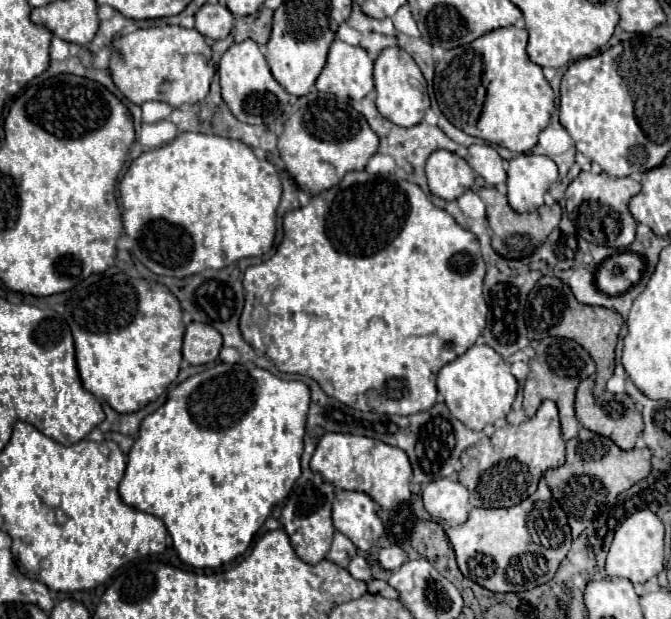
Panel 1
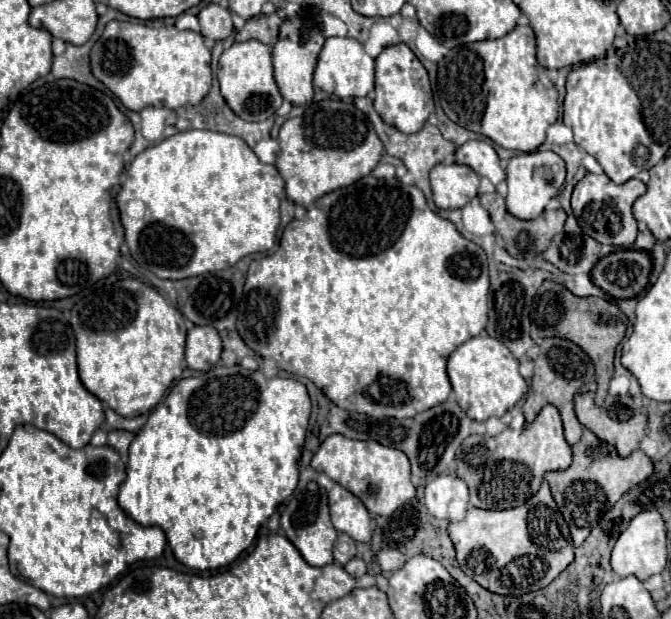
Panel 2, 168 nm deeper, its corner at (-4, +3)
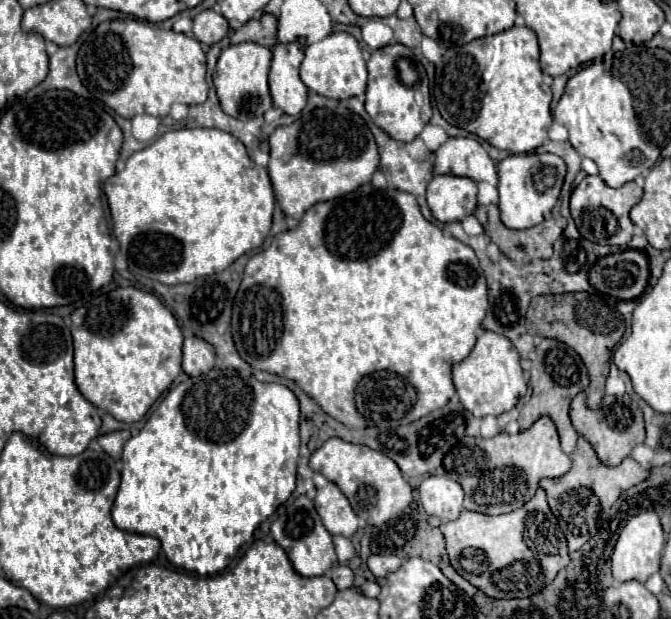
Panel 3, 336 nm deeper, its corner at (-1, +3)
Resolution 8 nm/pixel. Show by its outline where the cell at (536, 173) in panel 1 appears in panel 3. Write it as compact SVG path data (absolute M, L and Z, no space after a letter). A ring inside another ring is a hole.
M530 153L530 155L508 155L498 163L498 193L500 193L500 219L508 229L530 229L544 221L544 215L552 211L558 201L566 175L566 163L552 153Z

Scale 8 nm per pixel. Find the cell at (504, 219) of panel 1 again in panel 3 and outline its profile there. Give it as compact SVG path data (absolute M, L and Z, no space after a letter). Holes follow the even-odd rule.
M496 205L478 207L474 215L482 223L482 227L484 227L486 235L490 237L490 241L496 243L500 247L500 251L510 261L516 261L516 263L522 263L522 261L528 261L528 259L550 259L552 257L552 245L562 235L562 231L566 227L566 219L564 217L550 217L550 219L546 219L544 223L540 223L536 227L530 227L530 229L524 229L524 231L512 231L512 229L504 227L504 223L500 221Z

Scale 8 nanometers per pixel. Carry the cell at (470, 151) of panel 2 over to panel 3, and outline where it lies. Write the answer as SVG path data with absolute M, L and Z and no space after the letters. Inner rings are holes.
M450 137L434 151L434 175L456 175L498 185L496 165L486 149L470 137Z

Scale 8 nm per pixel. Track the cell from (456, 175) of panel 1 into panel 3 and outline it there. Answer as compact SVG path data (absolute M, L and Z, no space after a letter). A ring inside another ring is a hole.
M434 175L426 197L436 221L462 221L476 209L476 183L466 177Z

